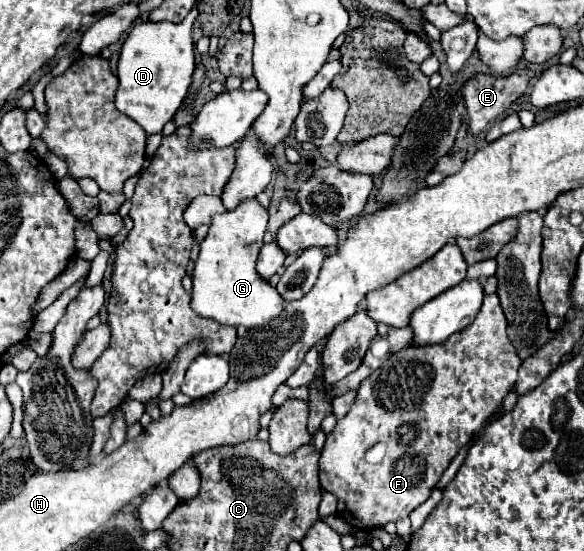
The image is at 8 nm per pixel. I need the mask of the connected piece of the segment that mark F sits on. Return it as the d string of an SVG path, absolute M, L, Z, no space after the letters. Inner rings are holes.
M490 294L484 298L474 322L464 330L452 334L442 344L400 350L386 358L386 362L360 384L350 412L338 420L334 430L326 436L320 454L320 486L338 498L338 514L342 514L350 526L370 530L372 526L384 526L386 522L406 518L430 496L460 448L464 448L482 424L502 406L522 364L522 358L518 358L506 334L506 326L498 296Z

